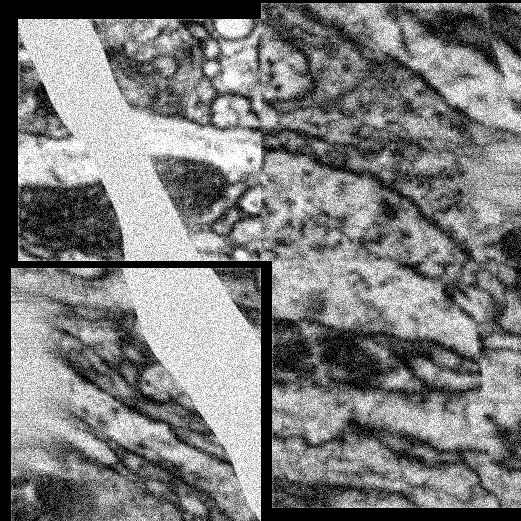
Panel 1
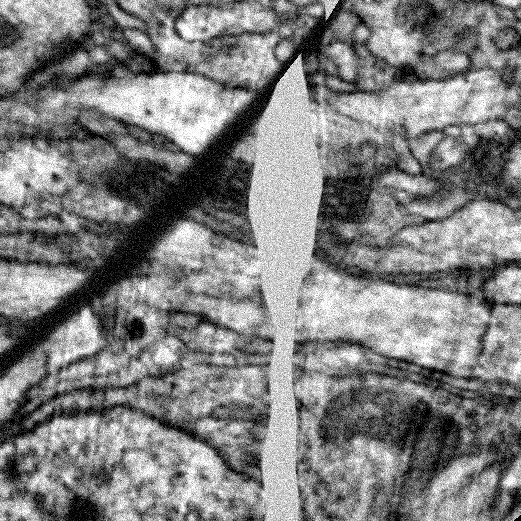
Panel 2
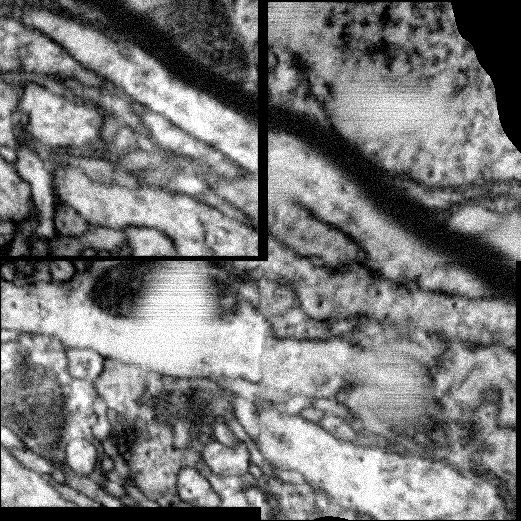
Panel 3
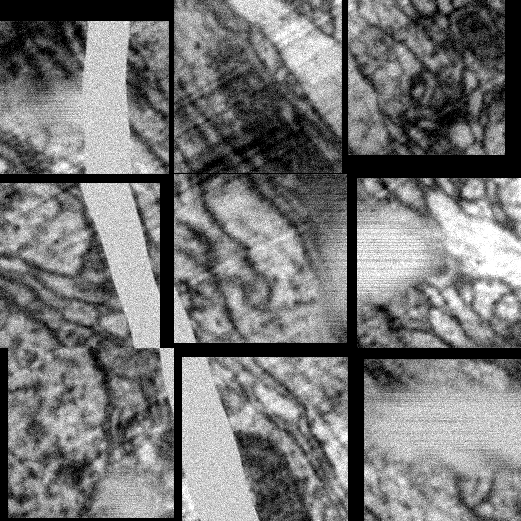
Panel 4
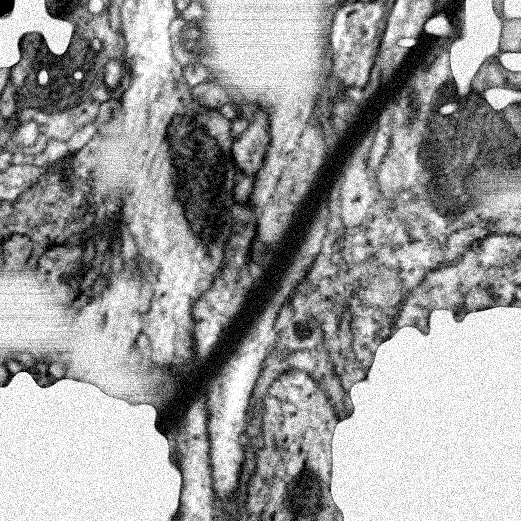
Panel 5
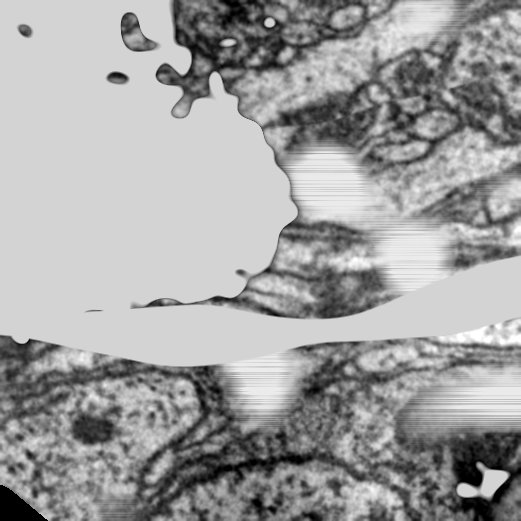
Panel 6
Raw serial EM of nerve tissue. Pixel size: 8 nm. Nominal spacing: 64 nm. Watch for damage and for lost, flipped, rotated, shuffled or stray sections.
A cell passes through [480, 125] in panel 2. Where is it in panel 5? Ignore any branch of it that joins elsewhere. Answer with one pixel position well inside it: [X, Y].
[194, 10]

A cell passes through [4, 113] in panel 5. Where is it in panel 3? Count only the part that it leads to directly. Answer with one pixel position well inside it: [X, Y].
[38, 463]

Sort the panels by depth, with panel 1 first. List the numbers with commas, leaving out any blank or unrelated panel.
1, 3, 5, 6, 4, 2

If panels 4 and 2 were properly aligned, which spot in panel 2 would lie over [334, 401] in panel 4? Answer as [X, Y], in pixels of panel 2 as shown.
[382, 320]

